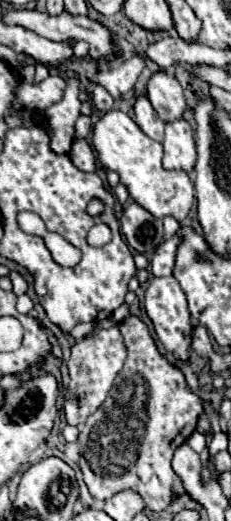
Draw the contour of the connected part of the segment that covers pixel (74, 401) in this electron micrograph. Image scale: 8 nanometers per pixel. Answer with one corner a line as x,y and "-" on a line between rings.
117,327
91,331
89,335
85,335
81,341
77,341
73,345
71,359
67,363
71,383
67,389
65,403
63,403
65,419
69,425
83,425
85,419
101,407
101,403
109,395
109,389
113,387
113,379
121,371
125,359
127,359
127,349
123,345
123,337

